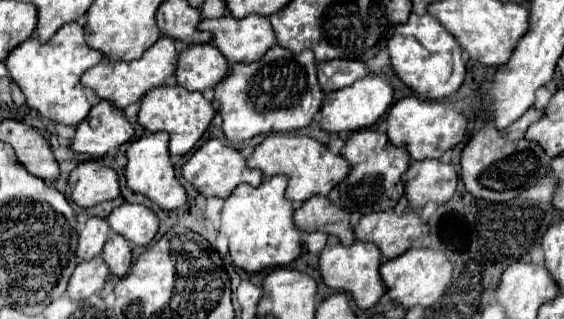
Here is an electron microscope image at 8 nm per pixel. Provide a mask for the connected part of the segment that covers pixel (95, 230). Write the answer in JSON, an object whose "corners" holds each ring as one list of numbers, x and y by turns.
{"corners":[[91,218,79,232,79,244,77,244,77,260,91,260,93,256,99,256,107,238,109,238,109,224,103,218]]}

